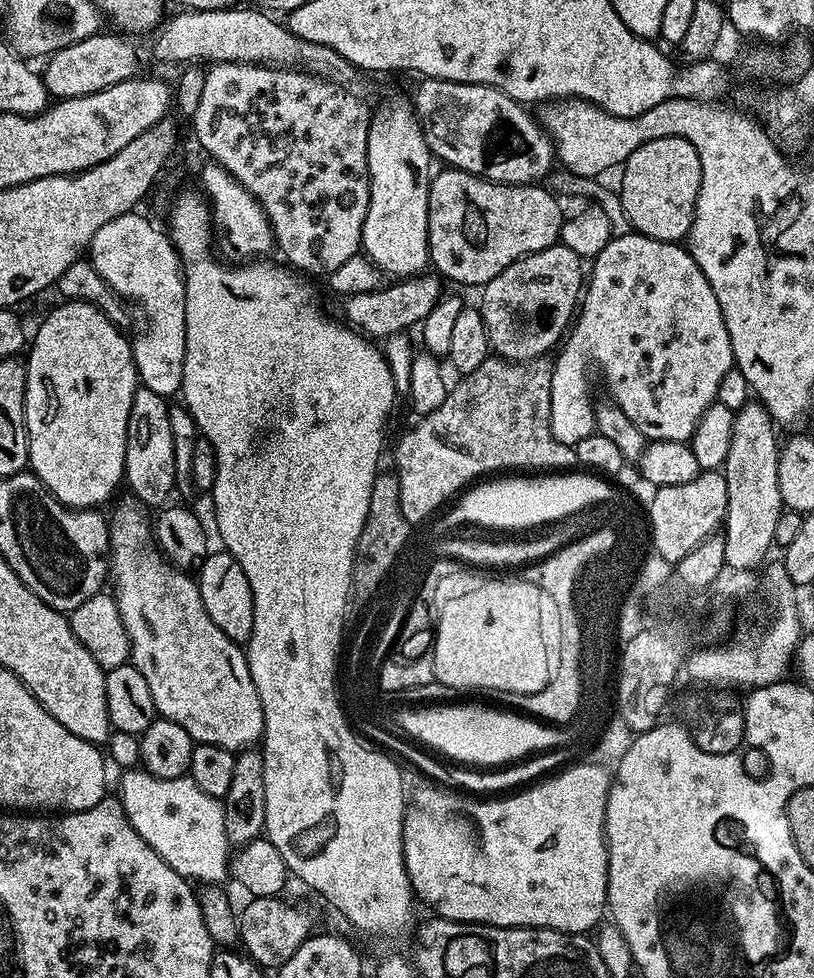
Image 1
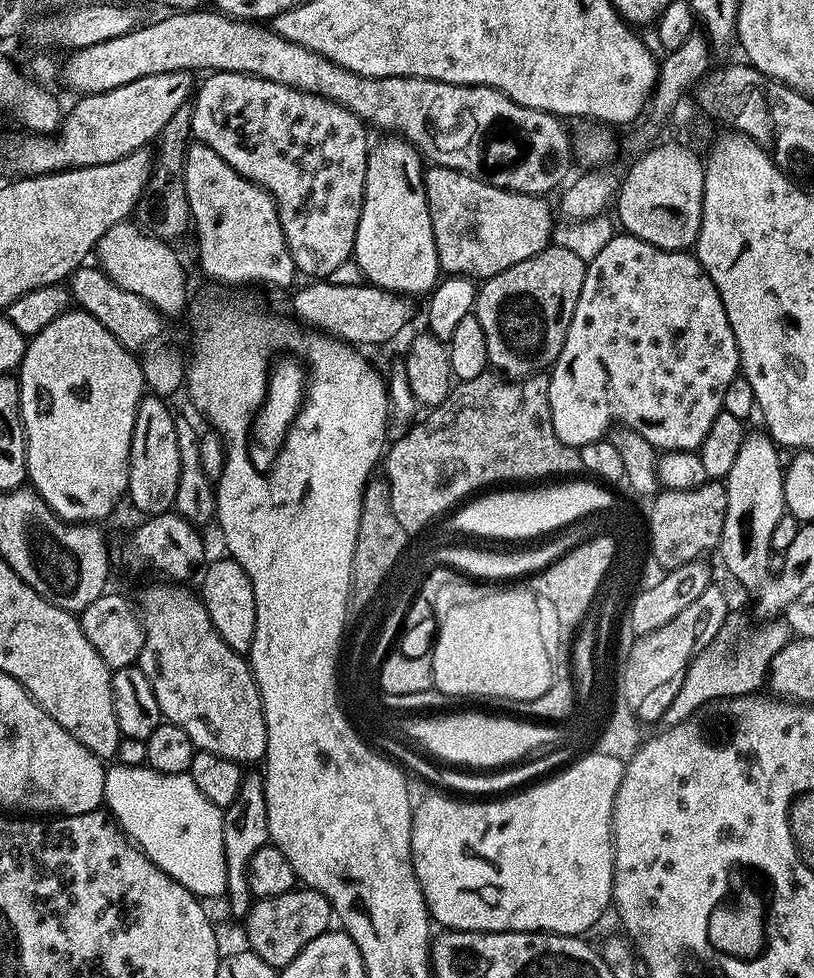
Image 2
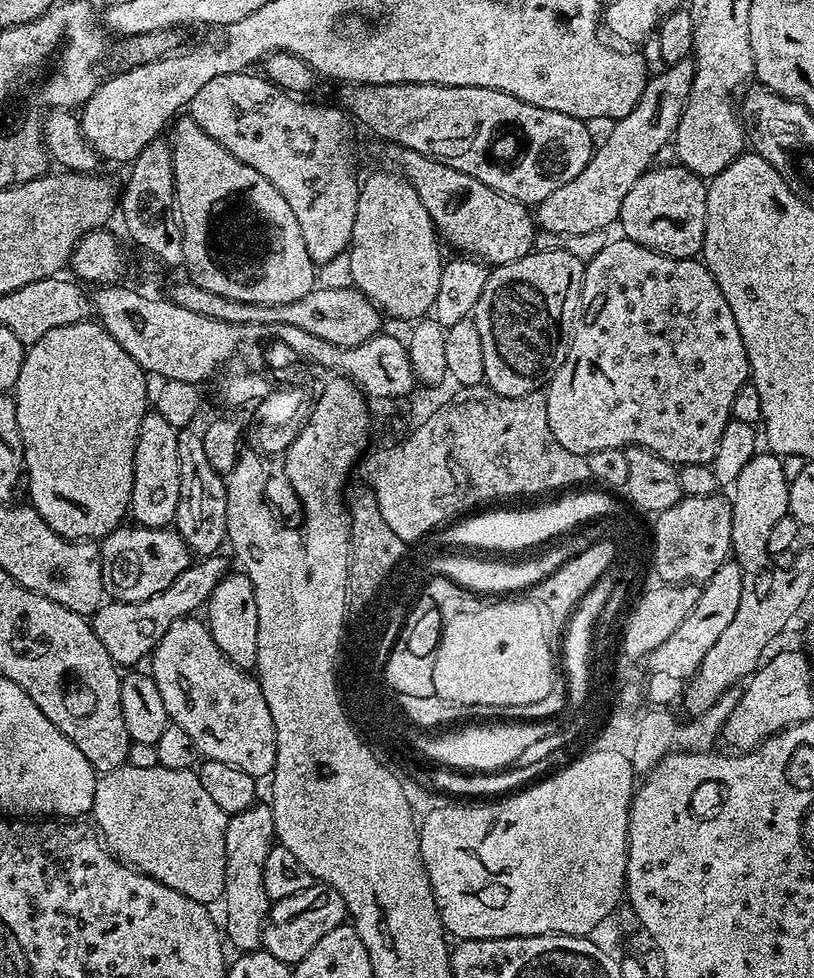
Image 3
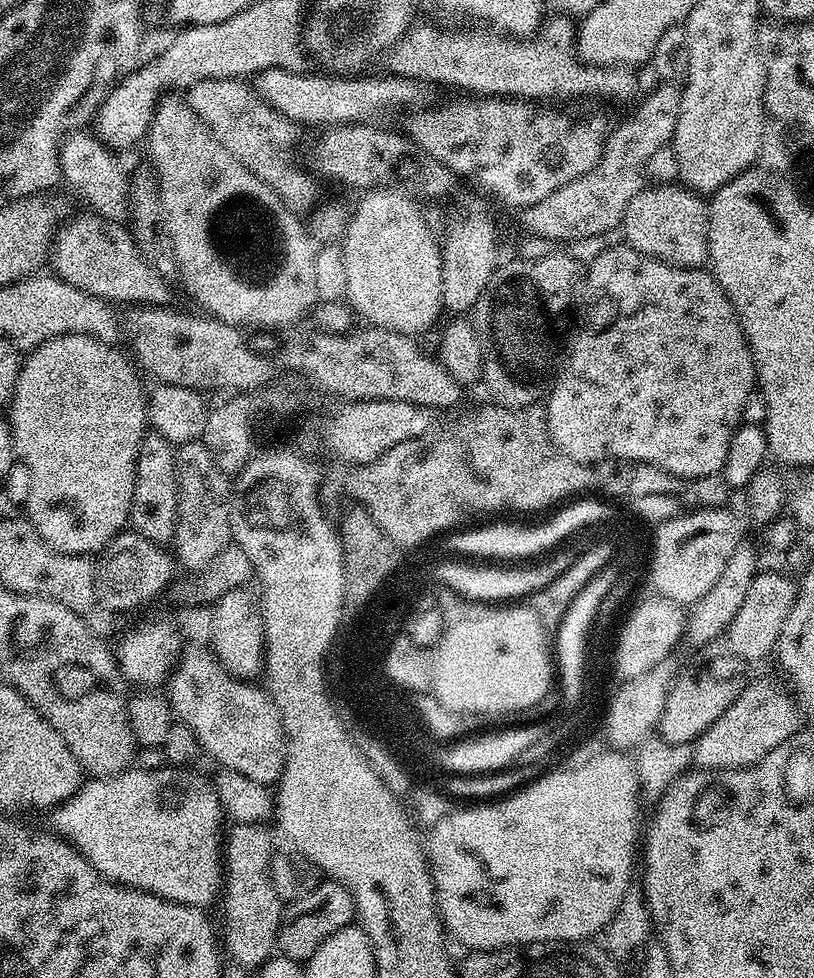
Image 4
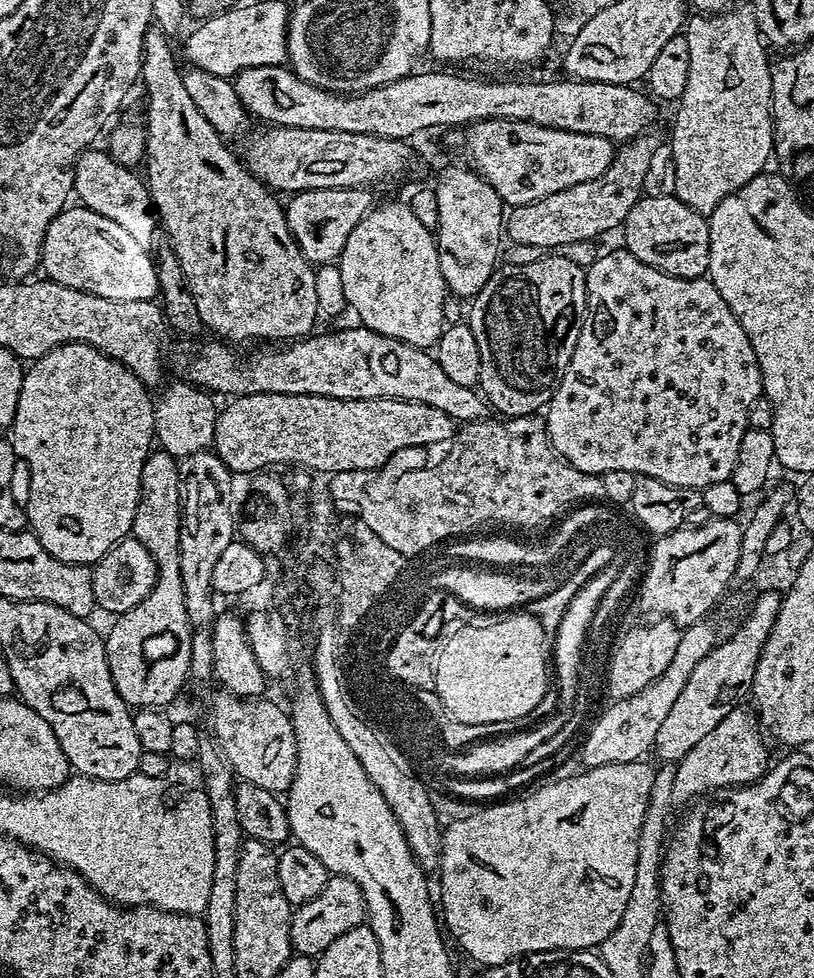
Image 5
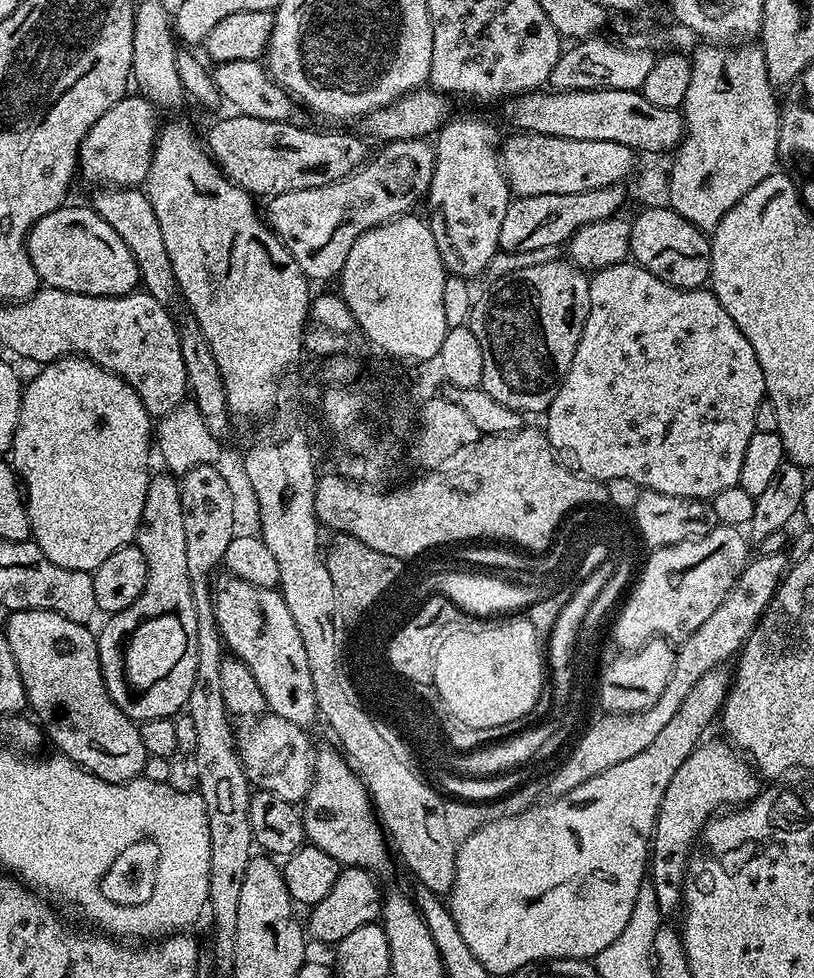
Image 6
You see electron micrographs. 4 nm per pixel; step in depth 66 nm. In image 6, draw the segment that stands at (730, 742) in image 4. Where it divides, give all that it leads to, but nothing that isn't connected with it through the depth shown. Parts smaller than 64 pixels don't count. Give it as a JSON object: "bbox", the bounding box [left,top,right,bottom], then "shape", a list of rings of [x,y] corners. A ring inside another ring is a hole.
{"bbox":[650,738,757,914],"shape":[[[708,738],[697,744],[695,750],[684,757],[682,766],[674,770],[674,778],[668,780],[666,794],[662,794],[662,806],[652,828],[650,882],[658,894],[658,906],[664,914],[681,907],[686,861],[690,849],[697,843],[702,825],[713,814],[729,806],[749,804],[752,792],[756,791],[757,773],[753,765],[727,739],[719,739]]]}

